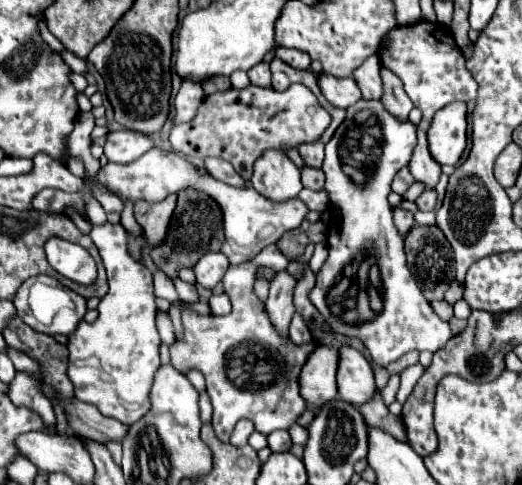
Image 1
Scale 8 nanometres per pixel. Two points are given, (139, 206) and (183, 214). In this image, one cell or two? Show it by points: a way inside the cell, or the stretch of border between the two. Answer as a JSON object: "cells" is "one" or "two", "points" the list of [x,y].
{"cells":"two","points":[[149,246],[157,246],[157,244],[162,244],[164,242],[165,234],[169,227],[169,220],[172,218],[174,209],[177,205],[177,194]]}

